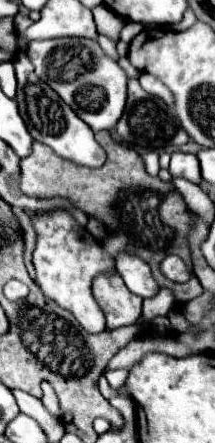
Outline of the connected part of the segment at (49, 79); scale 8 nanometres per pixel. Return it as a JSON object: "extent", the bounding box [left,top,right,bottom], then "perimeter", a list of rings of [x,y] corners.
{"extent":[28,38,126,130],"perimeter":[[[54,38],[54,40],[32,40],[28,48],[28,58],[34,64],[36,76],[42,78],[46,84],[50,84],[52,90],[58,92],[58,96],[94,130],[112,130],[116,122],[120,120],[126,104],[126,72],[118,66],[116,60],[112,60],[96,40],[90,38]]]}

